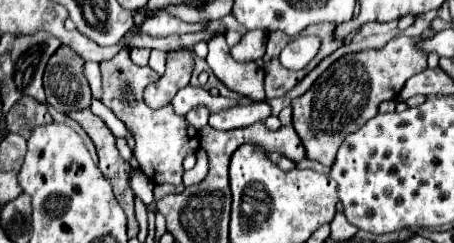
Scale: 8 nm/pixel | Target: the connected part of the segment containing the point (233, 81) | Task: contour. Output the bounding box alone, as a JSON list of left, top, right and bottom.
[206,35,266,99]

